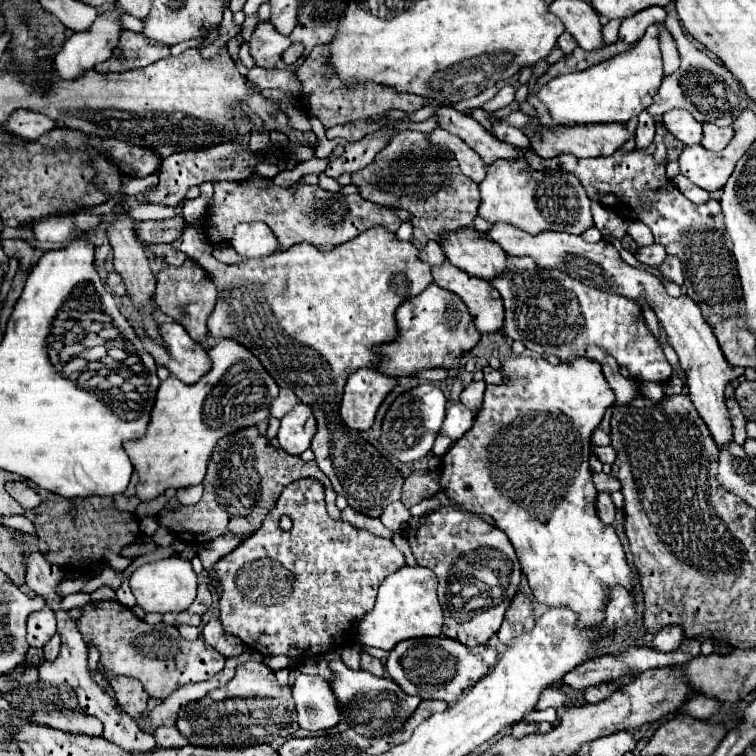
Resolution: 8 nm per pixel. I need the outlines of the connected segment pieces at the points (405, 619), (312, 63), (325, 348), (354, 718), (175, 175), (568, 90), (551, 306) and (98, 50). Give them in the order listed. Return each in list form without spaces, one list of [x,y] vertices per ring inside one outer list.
[[[404,566],[390,574],[378,588],[376,606],[358,622],[358,636],[364,646],[392,650],[398,642],[420,636],[440,636],[442,634],[442,606],[436,596],[438,578],[430,568],[424,566]]]
[[[330,44],[314,46],[314,50],[306,56],[304,64],[296,70],[296,76],[302,82],[302,100],[306,100],[310,112],[314,112],[322,120],[324,128],[332,128],[336,124],[348,124],[360,118],[370,118],[390,108],[402,112],[416,112],[424,106],[424,98],[412,94],[396,94],[394,88],[376,82],[360,82],[346,88],[346,84],[336,76],[334,68],[330,66]]]
[[[188,226],[184,234],[174,242],[178,250],[196,260],[218,286],[218,300],[212,316],[208,318],[208,330],[212,336],[228,336],[250,348],[264,368],[272,374],[280,388],[290,388],[294,394],[312,408],[316,418],[316,434],[312,438],[312,452],[318,468],[330,478],[334,490],[344,494],[348,504],[368,516],[380,516],[384,508],[394,500],[400,500],[404,478],[400,472],[356,430],[346,428],[338,408],[348,376],[358,368],[372,368],[380,364],[380,354],[374,350],[382,344],[396,340],[396,308],[408,298],[408,294],[420,294],[432,284],[430,266],[420,262],[418,250],[412,242],[400,242],[392,232],[376,226],[354,240],[324,254],[310,244],[296,244],[286,252],[274,252],[266,258],[242,260],[234,266],[222,264],[212,256],[200,226]]]
[[[342,660],[328,662],[334,678],[330,680],[330,688],[338,700],[338,710],[342,714],[342,722],[346,722],[354,732],[370,738],[388,736],[390,732],[400,730],[406,720],[414,714],[420,700],[418,696],[410,696],[402,692],[402,688],[390,678],[378,678],[364,670],[350,670]]]
[[[224,142],[206,150],[188,150],[188,152],[178,152],[172,154],[170,158],[164,158],[160,164],[160,182],[158,186],[146,196],[148,202],[156,204],[166,204],[174,206],[186,198],[186,192],[192,186],[200,186],[204,182],[216,182],[216,180],[244,180],[252,176],[252,164],[254,164],[254,154],[248,148],[240,148],[232,142]]]
[[[654,24],[626,54],[618,54],[606,62],[600,62],[588,70],[556,76],[546,82],[536,98],[546,106],[554,126],[576,126],[576,124],[598,124],[598,122],[628,122],[646,110],[658,90],[664,68],[658,48],[658,30],[662,24]]]
[[[508,258],[506,272],[494,278],[492,286],[504,300],[506,320],[502,334],[524,342],[528,350],[542,356],[554,354],[560,362],[570,364],[578,358],[576,352],[580,348],[594,344],[612,354],[618,366],[626,368],[638,384],[666,382],[672,376],[672,366],[634,300],[586,286],[558,270],[544,270],[532,258]]]
[[[112,8],[108,14],[98,16],[88,32],[76,32],[64,42],[62,50],[54,56],[58,78],[80,78],[86,70],[92,70],[94,64],[112,56],[110,50],[122,32],[118,24],[120,14],[122,10]]]

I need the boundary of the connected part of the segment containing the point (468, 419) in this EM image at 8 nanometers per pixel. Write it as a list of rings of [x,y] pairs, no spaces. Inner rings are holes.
[[[454,402],[446,410],[446,418],[440,426],[440,434],[446,434],[452,442],[456,442],[472,426],[472,422],[474,422],[474,412],[470,412],[462,402]]]

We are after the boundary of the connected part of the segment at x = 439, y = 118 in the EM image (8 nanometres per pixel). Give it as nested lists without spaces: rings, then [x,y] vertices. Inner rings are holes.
[[[438,104],[434,110],[434,118],[440,128],[462,138],[486,164],[492,164],[500,158],[506,158],[506,160],[518,158],[518,148],[514,148],[506,142],[500,142],[482,124],[478,124],[472,116],[458,112],[448,104]]]

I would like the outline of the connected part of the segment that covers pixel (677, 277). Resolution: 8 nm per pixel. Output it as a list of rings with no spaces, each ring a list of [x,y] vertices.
[[[666,256],[662,266],[660,266],[660,272],[664,278],[670,278],[674,280],[676,284],[682,284],[684,282],[684,268],[682,268],[682,262],[680,258],[674,258],[674,256]]]

